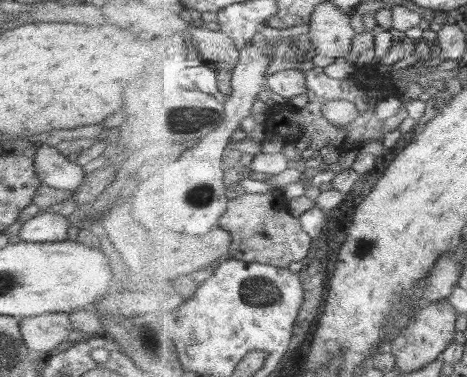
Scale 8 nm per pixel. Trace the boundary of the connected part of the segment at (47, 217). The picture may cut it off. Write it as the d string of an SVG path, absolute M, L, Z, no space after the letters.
M42 210L23 223L19 238L26 242L53 243L68 239L69 220L52 210Z

